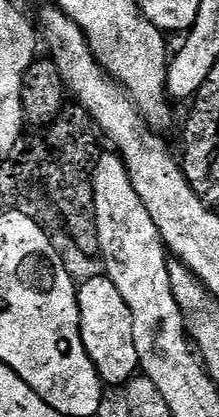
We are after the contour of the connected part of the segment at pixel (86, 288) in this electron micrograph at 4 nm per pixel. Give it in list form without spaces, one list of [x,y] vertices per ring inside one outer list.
[[[108,276],[89,278],[80,283],[77,292],[77,307],[81,321],[83,348],[97,369],[102,383],[109,388],[121,388],[138,373],[135,352],[135,332],[131,332],[131,308],[119,293],[119,288]]]

